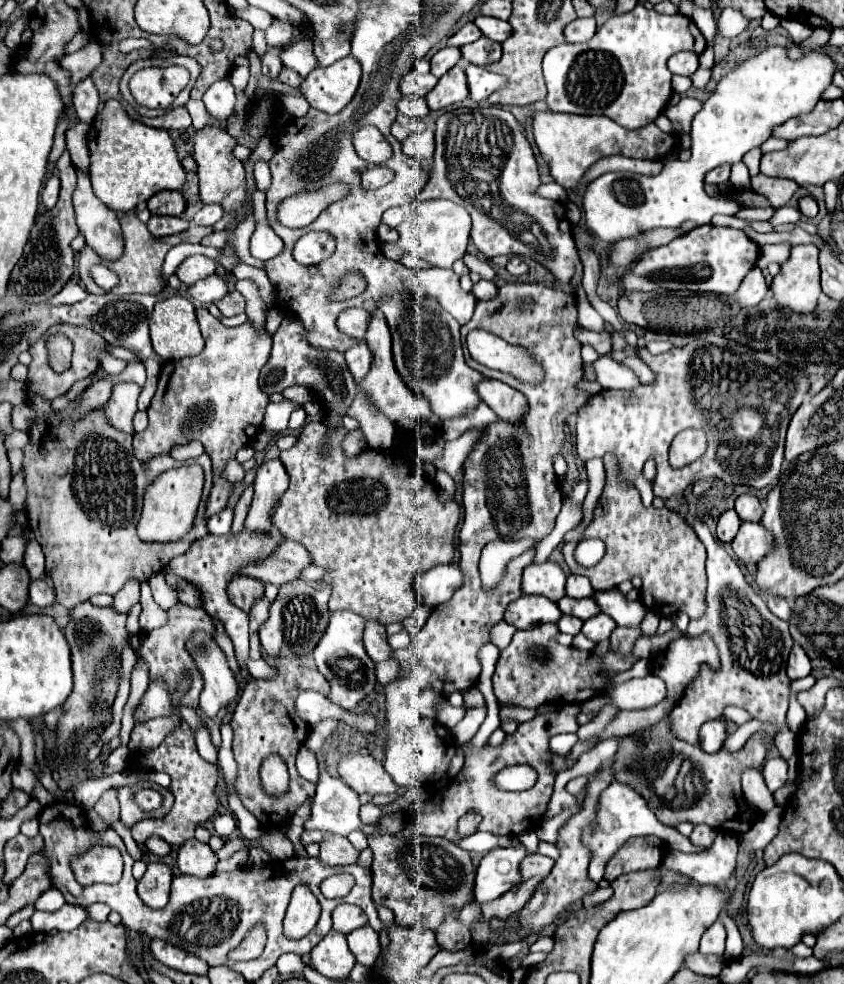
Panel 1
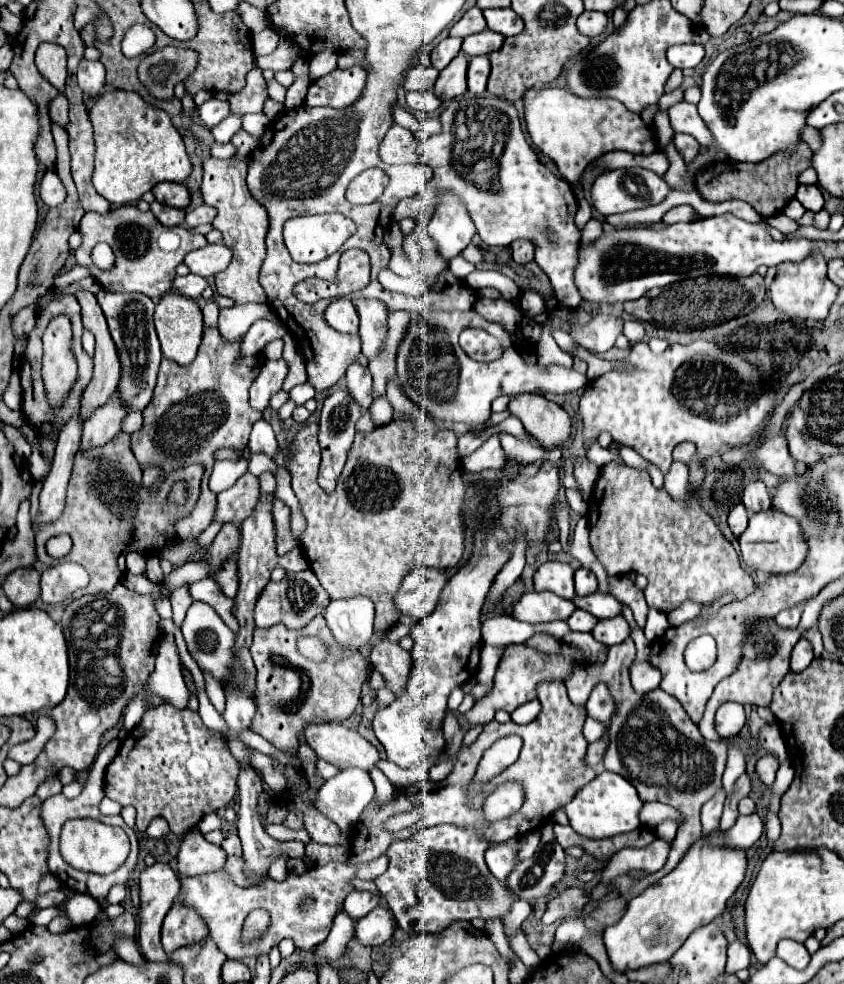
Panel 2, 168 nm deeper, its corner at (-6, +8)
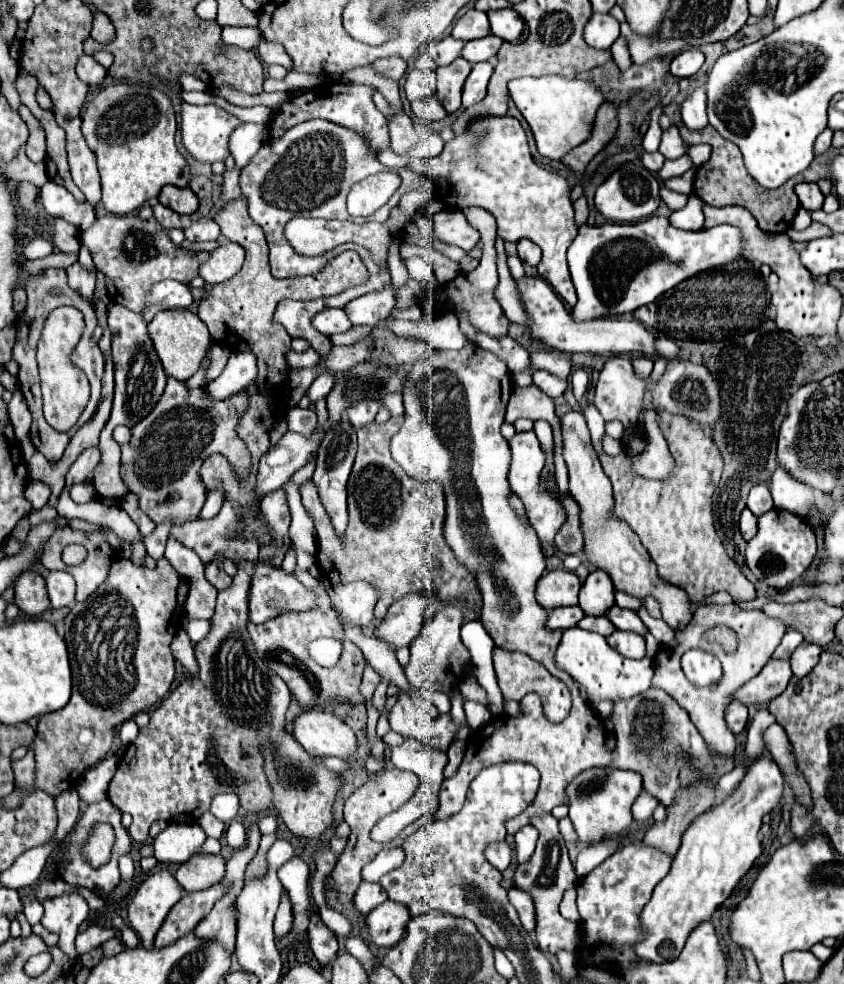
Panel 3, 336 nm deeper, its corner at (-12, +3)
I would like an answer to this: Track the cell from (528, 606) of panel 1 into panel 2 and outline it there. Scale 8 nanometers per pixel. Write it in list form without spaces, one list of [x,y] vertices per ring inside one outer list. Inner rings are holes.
[[[528,591],[516,603],[512,617],[526,623],[550,623],[556,619],[566,621],[576,611],[572,601],[566,601],[550,591]]]

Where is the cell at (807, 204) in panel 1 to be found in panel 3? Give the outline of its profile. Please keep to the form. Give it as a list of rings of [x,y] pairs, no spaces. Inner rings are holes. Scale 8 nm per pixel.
[[[802,182],[802,184],[798,184],[794,190],[796,190],[798,198],[800,198],[802,208],[806,208],[806,210],[810,210],[810,212],[822,210],[824,194],[820,192],[820,188],[818,188],[816,184],[806,184],[806,182]]]

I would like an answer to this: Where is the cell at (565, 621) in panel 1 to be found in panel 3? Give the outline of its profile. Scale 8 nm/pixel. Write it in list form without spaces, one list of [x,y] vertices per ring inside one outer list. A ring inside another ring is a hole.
[[[584,616],[578,626],[582,630],[590,630],[590,632],[596,632],[596,634],[602,634],[602,636],[608,636],[612,634],[616,628],[614,624],[606,618],[606,616]]]

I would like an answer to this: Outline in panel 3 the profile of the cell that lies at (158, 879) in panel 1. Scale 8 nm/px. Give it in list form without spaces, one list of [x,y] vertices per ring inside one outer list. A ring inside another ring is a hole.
[[[166,868],[154,870],[140,884],[128,906],[128,920],[136,934],[140,934],[144,948],[154,948],[158,928],[182,894],[182,886],[178,886],[178,880]]]

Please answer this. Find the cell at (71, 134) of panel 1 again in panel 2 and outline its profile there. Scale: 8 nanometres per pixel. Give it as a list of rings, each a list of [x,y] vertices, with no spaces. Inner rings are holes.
[[[58,95],[54,97],[50,103],[48,103],[48,111],[50,111],[50,119],[62,127],[68,125],[68,101],[64,95]]]

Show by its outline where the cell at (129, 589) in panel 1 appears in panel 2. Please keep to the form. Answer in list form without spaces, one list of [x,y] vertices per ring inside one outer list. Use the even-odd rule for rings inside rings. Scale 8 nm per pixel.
[[[128,551],[126,555],[126,569],[134,575],[142,575],[146,569],[146,555],[138,551]]]

